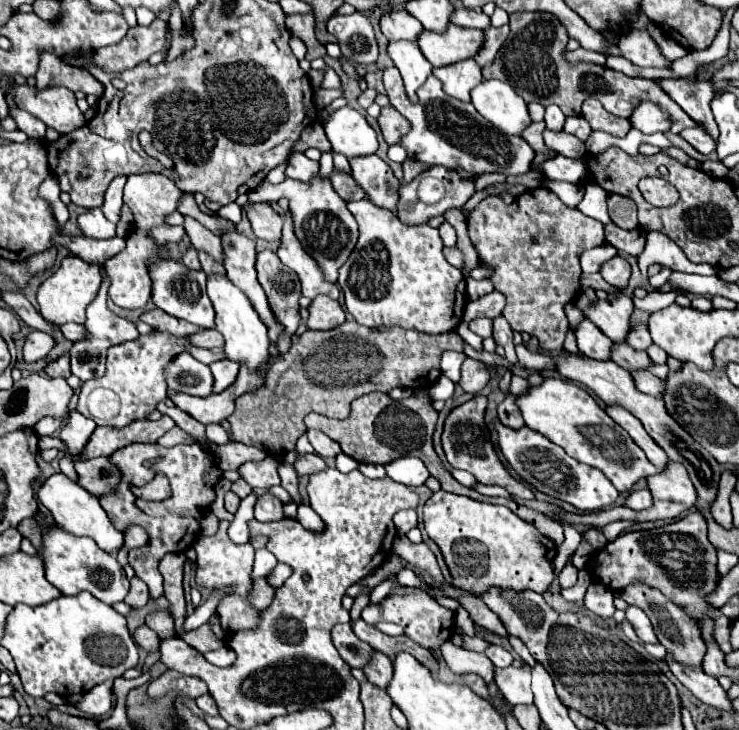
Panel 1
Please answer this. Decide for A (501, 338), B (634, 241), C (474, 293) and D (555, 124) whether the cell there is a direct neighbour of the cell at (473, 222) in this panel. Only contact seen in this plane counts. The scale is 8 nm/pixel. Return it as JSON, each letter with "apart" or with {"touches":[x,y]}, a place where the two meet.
{"A":{"touches":[509,323]},"B":{"touches":[604,234]},"C":{"touches":[491,282]},"D":"apart"}

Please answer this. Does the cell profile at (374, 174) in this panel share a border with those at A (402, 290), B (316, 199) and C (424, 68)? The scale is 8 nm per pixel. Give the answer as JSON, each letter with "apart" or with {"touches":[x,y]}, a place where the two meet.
{"A":{"touches":[380,206]},"B":"apart","C":"apart"}

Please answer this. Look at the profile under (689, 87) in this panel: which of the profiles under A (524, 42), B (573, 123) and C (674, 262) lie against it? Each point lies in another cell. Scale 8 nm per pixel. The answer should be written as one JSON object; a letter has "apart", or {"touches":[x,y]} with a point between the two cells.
{"A":{"touches":[677,103]},"B":"apart","C":"apart"}

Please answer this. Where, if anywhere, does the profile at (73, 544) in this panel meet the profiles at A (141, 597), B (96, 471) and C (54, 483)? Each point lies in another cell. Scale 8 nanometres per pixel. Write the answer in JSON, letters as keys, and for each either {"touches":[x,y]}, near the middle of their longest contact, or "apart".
{"A":{"touches":[129,590]},"B":"apart","C":{"touches":[88,537]}}

